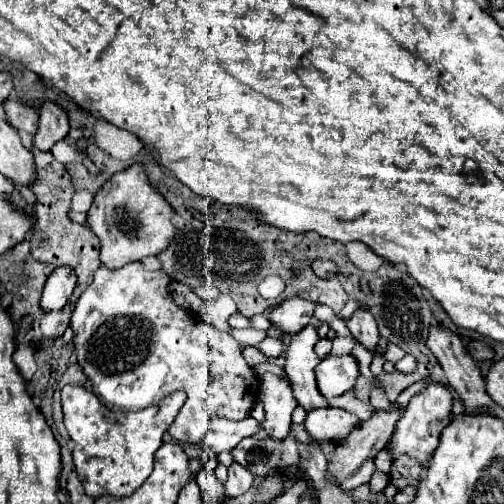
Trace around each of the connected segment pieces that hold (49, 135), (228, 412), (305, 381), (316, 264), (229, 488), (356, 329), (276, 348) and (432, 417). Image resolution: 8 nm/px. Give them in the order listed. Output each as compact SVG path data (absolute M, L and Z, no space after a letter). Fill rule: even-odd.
M44 102L40 106L40 122L38 122L38 132L34 134L32 144L38 150L48 152L56 142L66 138L68 134L68 118L60 106L54 102Z
M132 262L120 270L108 270L100 266L94 274L94 282L82 292L78 298L70 328L74 330L74 352L78 364L86 378L92 382L92 392L100 398L100 382L110 376L110 410L140 410L160 402L166 394L182 390L186 392L186 404L180 408L176 420L170 424L168 434L176 442L198 444L204 440L206 424L212 418L228 418L242 420L250 416L250 408L258 396L258 376L252 366L244 360L242 350L244 344L234 340L230 334L216 330L210 322L188 316L186 310L176 306L172 294L168 290L170 278L162 272L148 272L140 262Z
M306 326L300 330L300 334L294 334L290 338L290 344L286 346L286 374L294 392L294 398L298 406L302 406L306 412L314 408L330 406L328 400L320 394L316 386L316 366L320 358L314 352L314 344L318 342L316 328Z
M314 260L314 262L312 262L312 270L314 270L314 274L318 274L320 278L332 278L332 276L338 274L336 264L330 262L330 260Z
M236 462L232 466L228 466L228 480L224 482L224 490L228 496L242 496L244 492L250 490L254 478L252 474L248 474L248 470L244 470L244 466L236 466Z
M356 310L352 314L352 318L346 320L346 326L348 330L352 332L354 340L358 340L368 352L376 352L376 346L378 346L378 326L376 326L376 320L372 318L372 314L368 314L366 310Z
M264 338L260 342L260 352L266 356L266 358L278 358L284 354L284 340L282 338Z
M430 382L422 392L418 392L410 400L408 408L402 412L402 418L394 430L392 444L388 446L392 456L400 456L400 454L408 452L408 456L428 462L432 458L432 452L438 446L438 438L440 438L442 430L448 426L450 418L452 418L452 394L448 392L448 388L444 384Z

